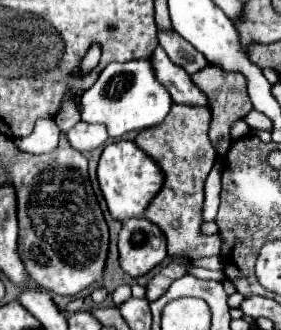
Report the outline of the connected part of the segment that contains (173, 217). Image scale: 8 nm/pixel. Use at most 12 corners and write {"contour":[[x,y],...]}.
{"contour":[[173,104],[135,144],[165,182],[143,218],[171,256],[203,258],[203,184],[217,152],[203,106]]}

